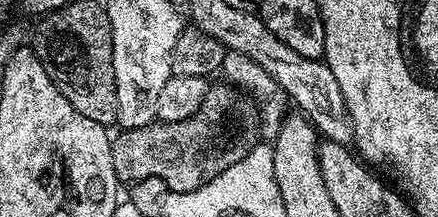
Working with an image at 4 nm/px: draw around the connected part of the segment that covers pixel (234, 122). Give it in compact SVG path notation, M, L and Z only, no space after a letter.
M226 83L212 84L201 107L189 119L177 123L159 121L140 129L124 129L114 134L111 142L113 171L125 183L156 177L167 184L172 193L197 191L206 181L225 167L233 167L251 150L257 133L257 109L238 97Z

